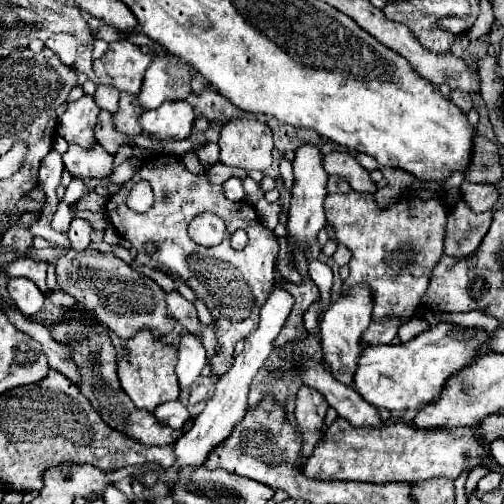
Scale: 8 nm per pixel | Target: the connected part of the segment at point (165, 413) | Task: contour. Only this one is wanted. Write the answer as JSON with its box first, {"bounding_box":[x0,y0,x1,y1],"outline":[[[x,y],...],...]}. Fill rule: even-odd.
{"bounding_box":[153,401,191,427],"outline":[[[169,401],[169,403],[161,403],[161,407],[157,407],[157,411],[153,413],[161,423],[169,425],[169,427],[183,427],[191,415],[187,411],[187,407],[181,401]]]}

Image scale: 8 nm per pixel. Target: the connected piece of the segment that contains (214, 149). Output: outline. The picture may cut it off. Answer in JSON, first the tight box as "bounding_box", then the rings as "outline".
{"bounding_box":[196,142,220,166],"outline":[[[206,142],[204,147],[198,149],[196,154],[202,164],[205,166],[212,166],[219,162],[220,149],[217,143]]]}

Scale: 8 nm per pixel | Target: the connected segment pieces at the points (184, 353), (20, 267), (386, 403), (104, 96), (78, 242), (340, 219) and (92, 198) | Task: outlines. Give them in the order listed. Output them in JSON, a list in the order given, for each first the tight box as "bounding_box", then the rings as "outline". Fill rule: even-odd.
[{"bounding_box":[177,333,207,389],"outline":[[[201,333],[181,335],[177,351],[179,351],[177,377],[179,377],[179,385],[183,389],[183,387],[189,387],[199,377],[201,369],[207,365],[207,355],[205,355]]]},{"bounding_box":[7,257,47,293],"outline":[[[21,257],[13,263],[9,263],[7,267],[9,277],[27,277],[33,279],[33,283],[45,293],[47,285],[45,285],[45,273],[47,273],[47,263],[45,261],[35,261],[31,257]]]},{"bounding_box":[353,323,489,411],"outline":[[[441,323],[431,327],[429,331],[417,335],[409,343],[397,345],[369,345],[361,351],[357,359],[357,371],[353,375],[353,389],[371,405],[383,407],[389,411],[403,411],[403,409],[421,409],[425,403],[431,403],[445,379],[459,371],[461,367],[469,365],[483,349],[485,339],[489,337],[485,331],[475,329],[473,343],[457,341],[457,333],[463,327]]]},{"bounding_box":[93,85,119,113],"outline":[[[97,85],[97,91],[95,91],[93,99],[101,109],[105,109],[109,113],[115,113],[117,105],[119,105],[119,91],[113,91],[111,87],[105,87],[105,85]]]},{"bounding_box":[69,219,91,251],"outline":[[[73,219],[71,223],[71,229],[69,229],[69,241],[71,241],[71,249],[75,251],[85,251],[91,243],[89,239],[89,233],[91,233],[91,225],[85,221],[85,219]]]},{"bounding_box":[325,191,449,323],"outline":[[[351,191],[347,195],[329,193],[325,197],[327,223],[335,229],[337,243],[343,243],[353,253],[349,263],[351,275],[345,279],[343,289],[357,283],[369,283],[373,289],[375,321],[395,315],[401,323],[405,323],[421,305],[421,295],[429,285],[427,279],[443,255],[447,209],[449,207],[443,203],[443,199],[421,201],[411,197],[381,211],[371,193],[361,195]]]},{"bounding_box":[72,191,107,212],"outline":[[[95,191],[76,201],[72,206],[77,210],[89,210],[92,212],[106,211],[107,198],[98,195]]]}]

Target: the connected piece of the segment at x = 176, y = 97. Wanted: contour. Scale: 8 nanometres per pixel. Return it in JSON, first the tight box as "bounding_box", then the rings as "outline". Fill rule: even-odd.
{"bounding_box":[137,47,193,111],"outline":[[[141,47],[141,51],[153,57],[137,95],[137,105],[143,111],[155,109],[165,101],[185,101],[189,95],[193,95],[193,71],[187,63],[175,55],[159,57],[151,47]]]}

